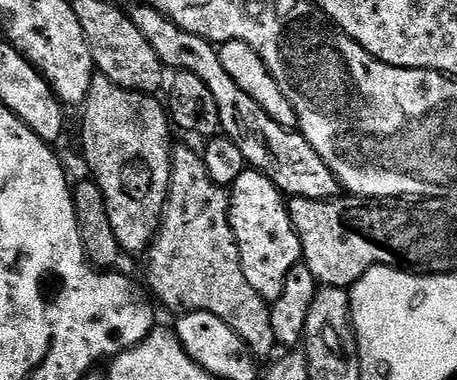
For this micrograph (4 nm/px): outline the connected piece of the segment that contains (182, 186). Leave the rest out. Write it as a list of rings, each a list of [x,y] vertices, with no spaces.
[[[177,144],[172,151],[168,206],[164,210],[160,232],[146,253],[146,285],[151,296],[157,302],[160,300],[175,315],[214,315],[239,335],[253,357],[271,358],[278,349],[274,339],[274,323],[270,323],[272,310],[269,302],[264,301],[254,287],[250,287],[246,271],[242,271],[238,243],[230,227],[229,200],[229,190],[210,179],[203,156],[197,150],[195,153]]]

